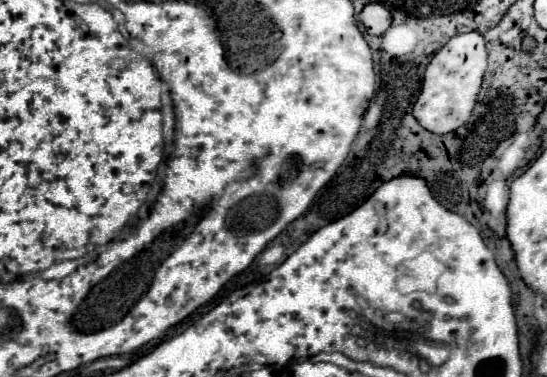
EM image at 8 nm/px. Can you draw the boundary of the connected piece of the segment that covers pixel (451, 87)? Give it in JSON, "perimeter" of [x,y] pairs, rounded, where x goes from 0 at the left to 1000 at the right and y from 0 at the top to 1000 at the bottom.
{"perimeter":[[[874,85],[830,95],[808,133],[790,154],[779,180],[768,255],[757,276],[757,313],[793,355],[819,355],[837,345],[859,316],[870,279],[870,249],[881,223],[888,186],[888,122]]]}

